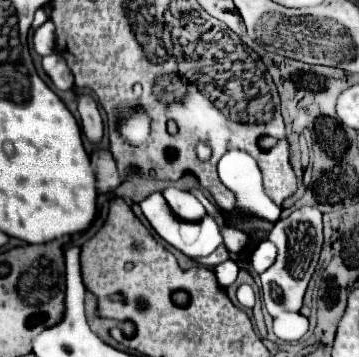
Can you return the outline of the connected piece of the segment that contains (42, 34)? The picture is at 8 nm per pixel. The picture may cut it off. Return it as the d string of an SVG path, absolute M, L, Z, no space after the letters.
M47 20L41 28L35 30L33 46L35 46L35 52L41 52L41 56L51 54L55 50L55 26L51 20Z

